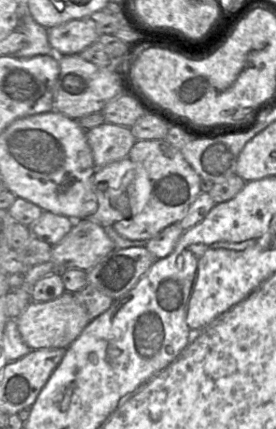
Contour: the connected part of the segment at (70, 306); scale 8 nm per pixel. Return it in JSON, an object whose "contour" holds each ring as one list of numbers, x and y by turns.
{"contour":[[65,291,59,298,48,302,32,301,16,319,23,341,31,350,68,348,91,322,86,310,73,293]]}

